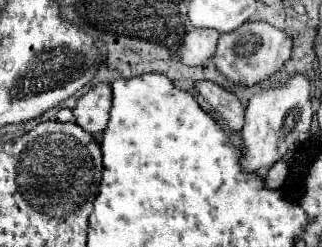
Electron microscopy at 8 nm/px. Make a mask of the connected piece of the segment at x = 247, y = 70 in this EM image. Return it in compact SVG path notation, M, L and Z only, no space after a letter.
M247 22L229 34L221 34L213 62L217 70L241 86L253 86L259 80L269 78L291 56L291 40L279 28L267 22Z

